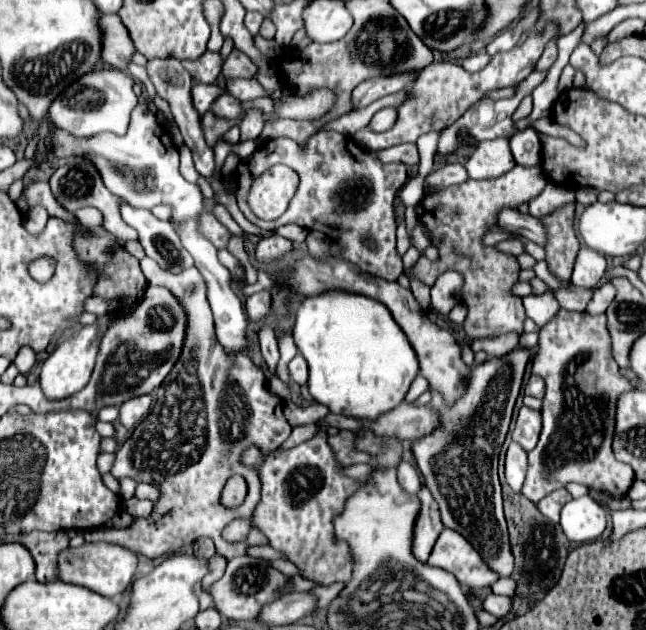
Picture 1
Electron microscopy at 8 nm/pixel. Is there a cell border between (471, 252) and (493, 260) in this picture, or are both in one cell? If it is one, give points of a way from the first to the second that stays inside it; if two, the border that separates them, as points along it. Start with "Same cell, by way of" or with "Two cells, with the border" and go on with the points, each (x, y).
Same cell, by way of (488, 262)

